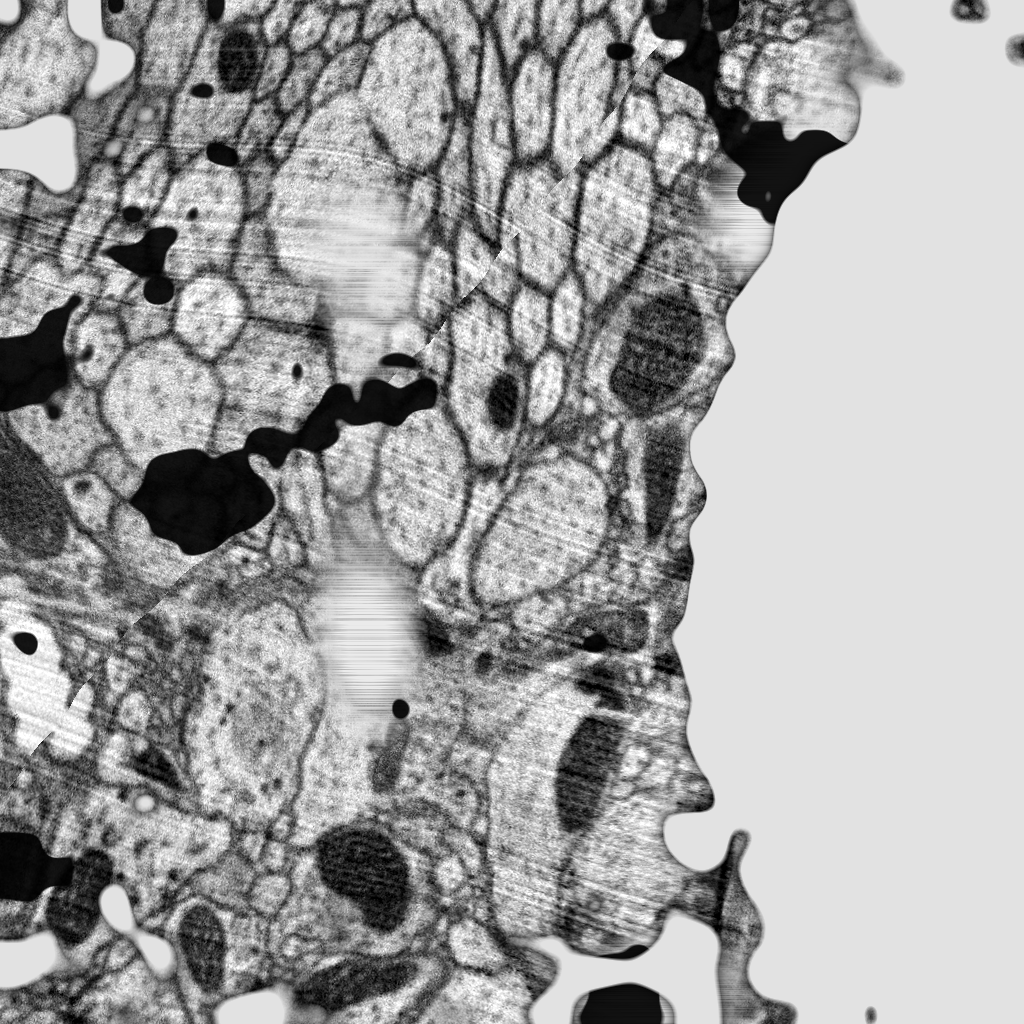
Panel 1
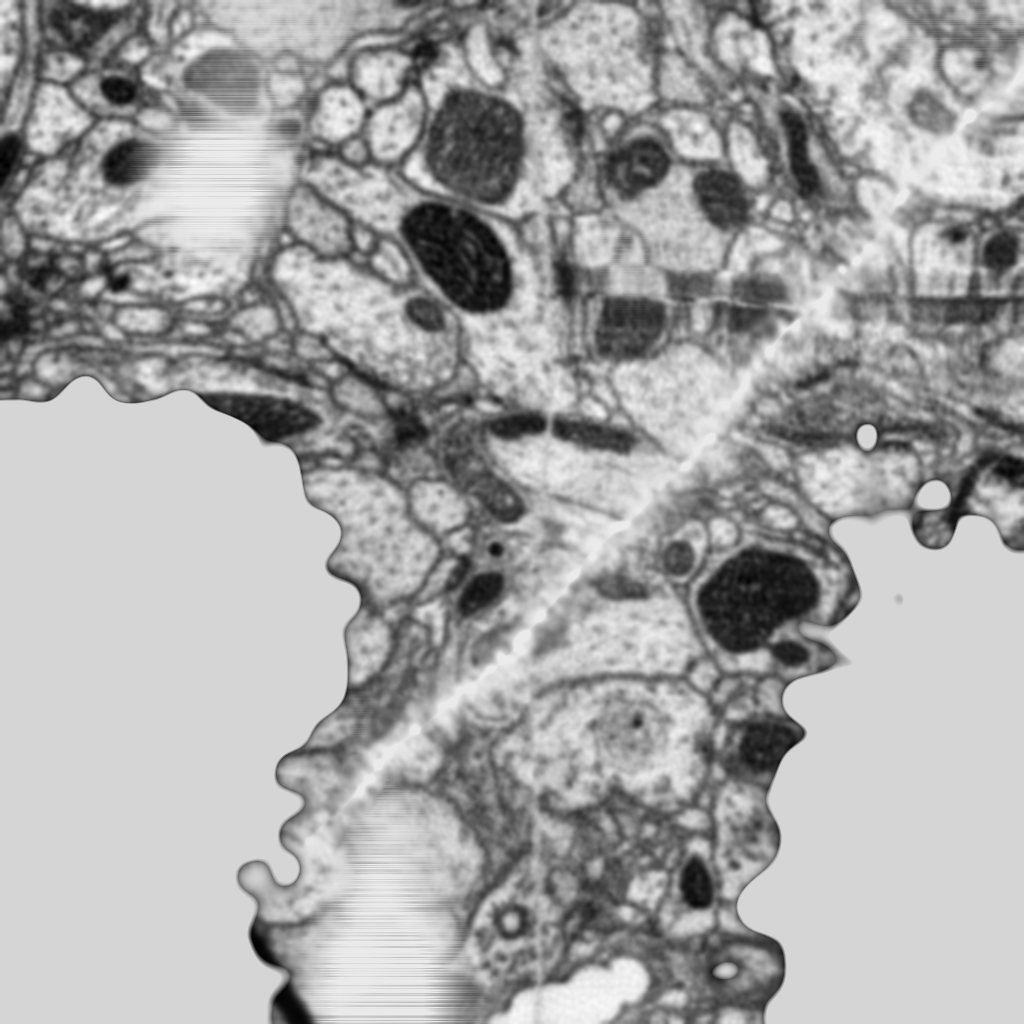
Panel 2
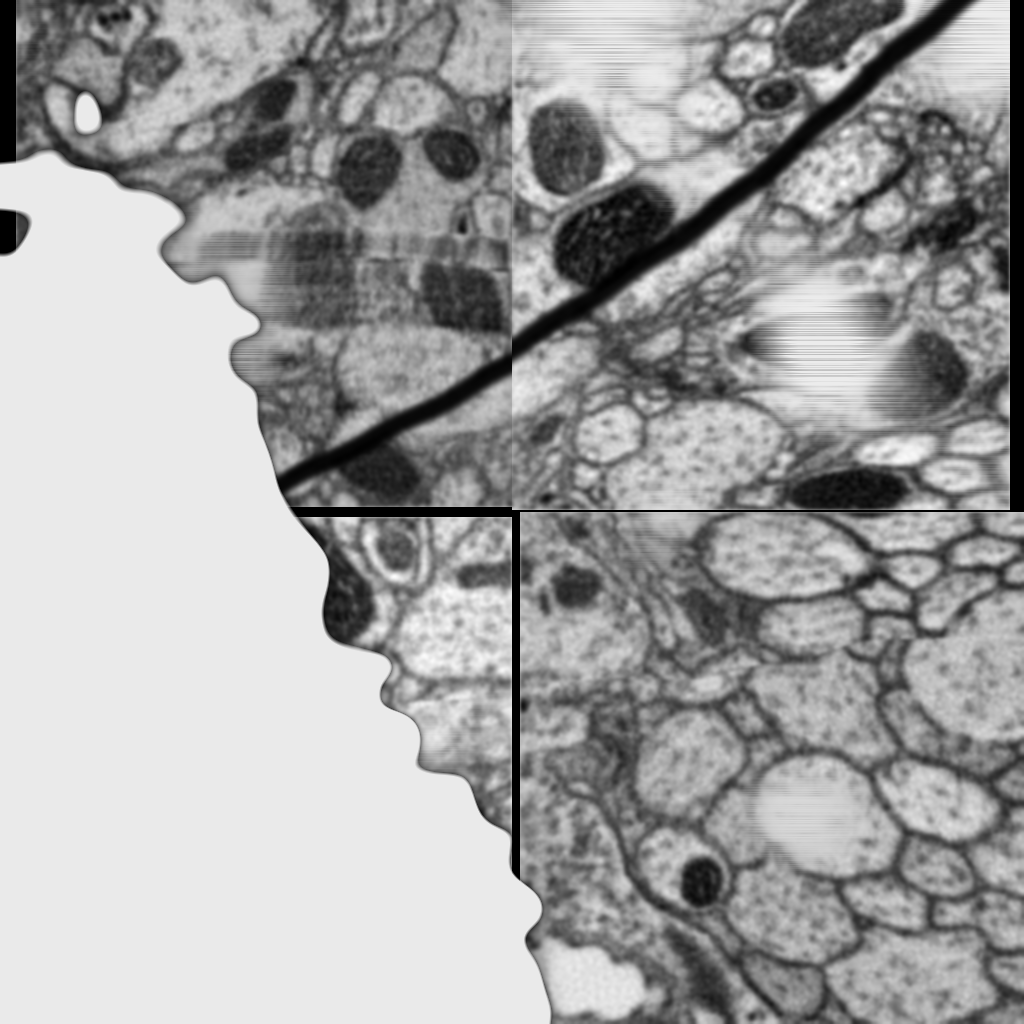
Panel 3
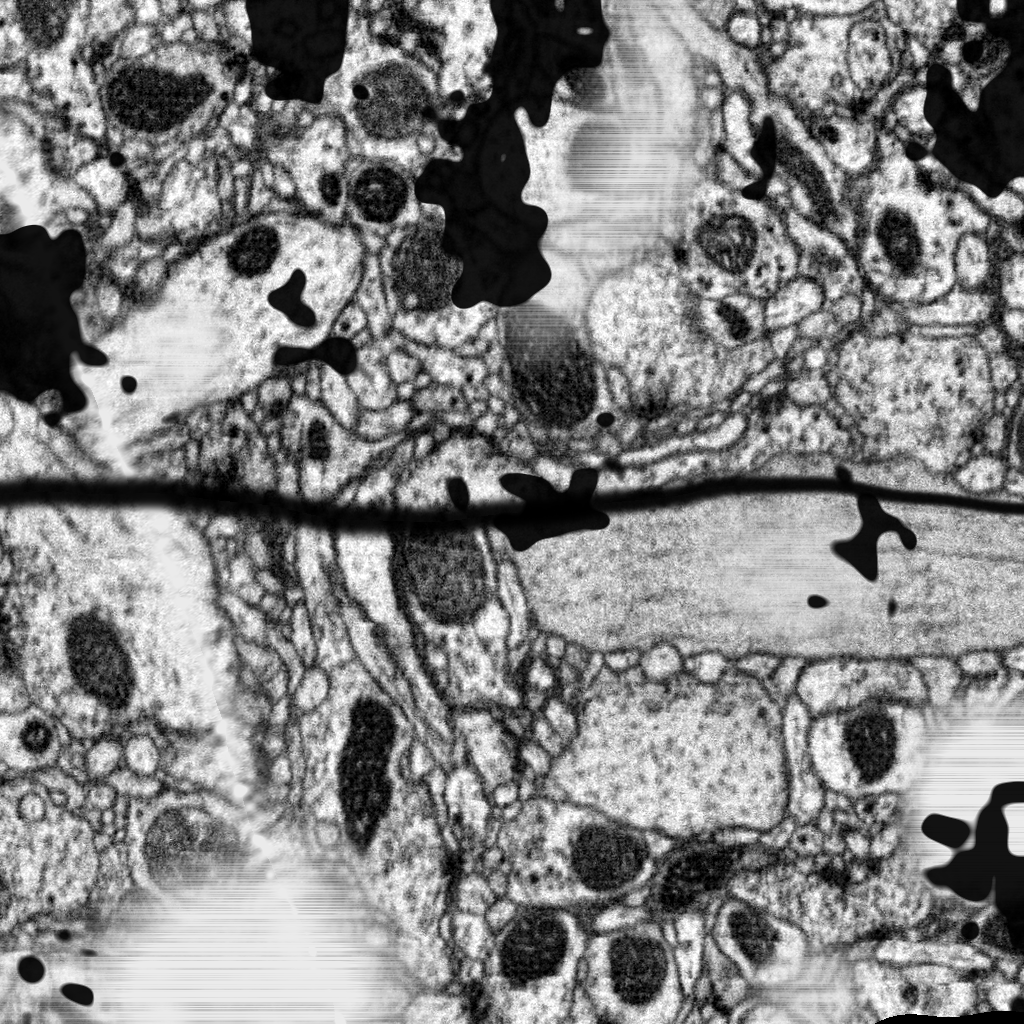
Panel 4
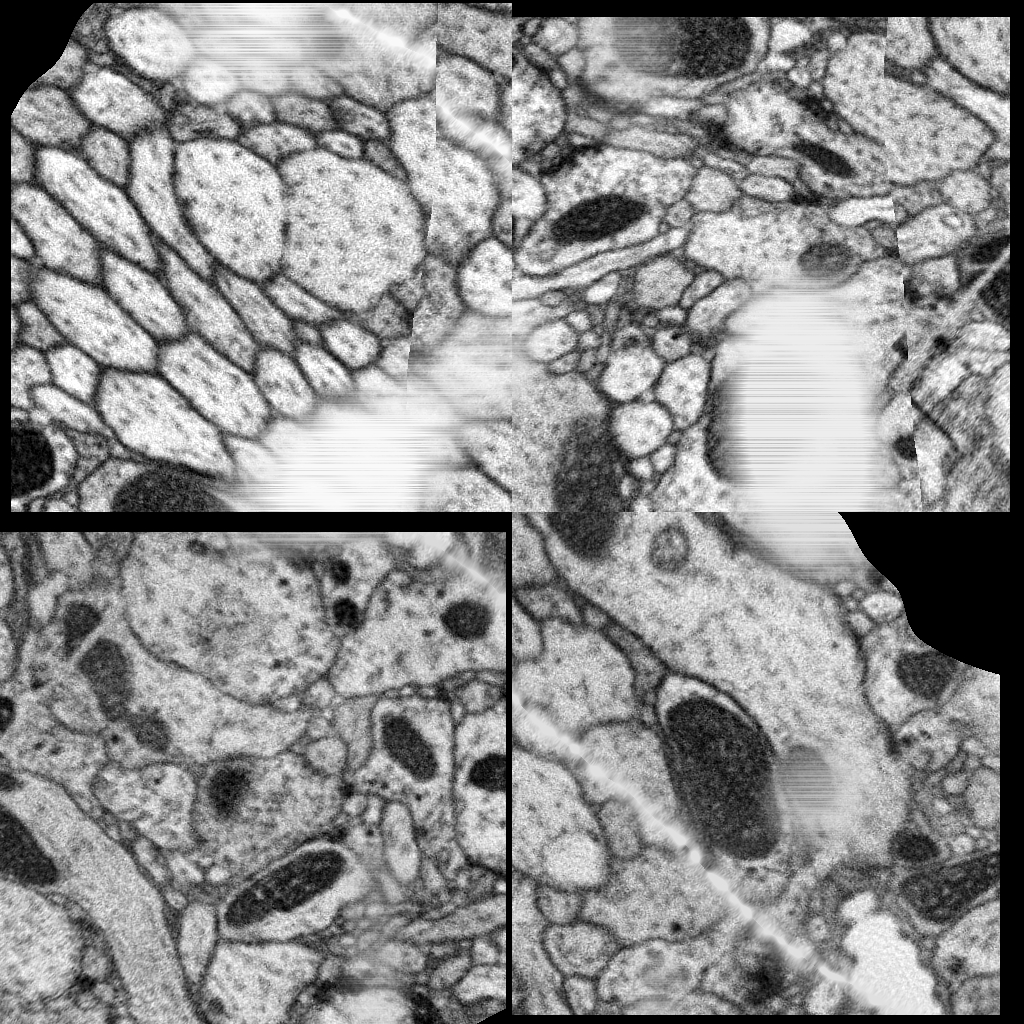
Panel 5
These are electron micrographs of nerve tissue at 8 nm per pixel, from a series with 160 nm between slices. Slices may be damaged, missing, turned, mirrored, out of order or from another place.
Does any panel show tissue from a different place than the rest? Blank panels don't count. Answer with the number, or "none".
4

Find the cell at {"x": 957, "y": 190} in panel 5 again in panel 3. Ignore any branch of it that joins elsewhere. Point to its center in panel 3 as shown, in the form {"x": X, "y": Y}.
{"x": 601, "y": 438}

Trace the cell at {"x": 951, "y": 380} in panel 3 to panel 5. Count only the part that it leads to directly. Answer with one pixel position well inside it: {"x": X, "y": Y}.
{"x": 646, "y": 38}

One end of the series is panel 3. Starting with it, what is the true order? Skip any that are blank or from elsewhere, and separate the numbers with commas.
3, 2, 1, 5

